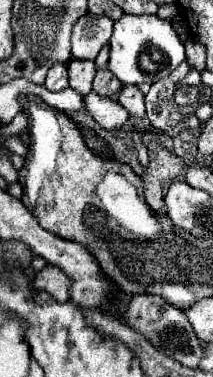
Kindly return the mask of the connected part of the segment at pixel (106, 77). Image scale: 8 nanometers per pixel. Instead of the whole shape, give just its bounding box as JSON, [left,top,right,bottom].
[94,46,122,98]

